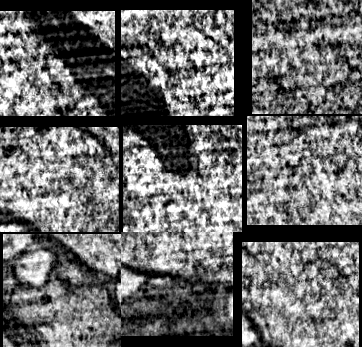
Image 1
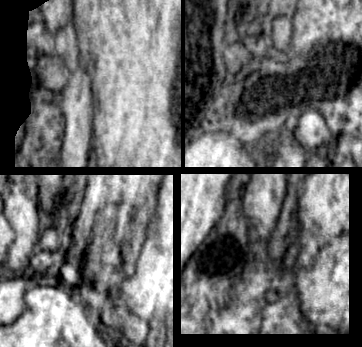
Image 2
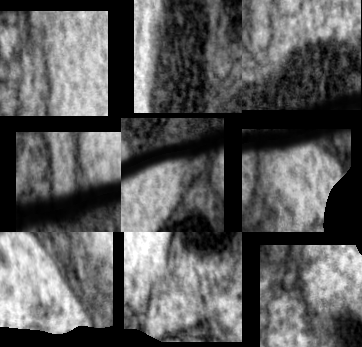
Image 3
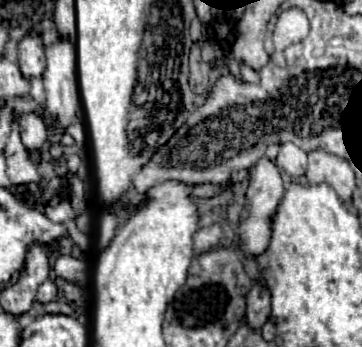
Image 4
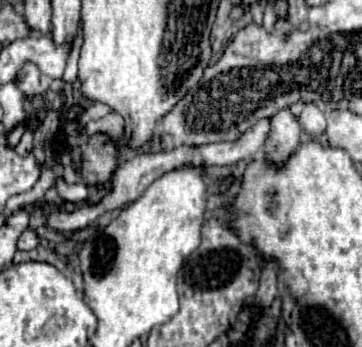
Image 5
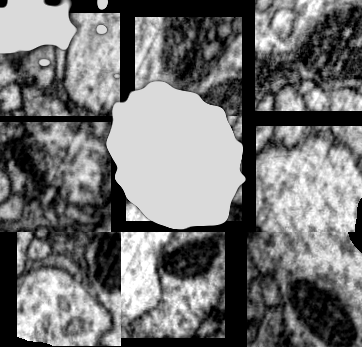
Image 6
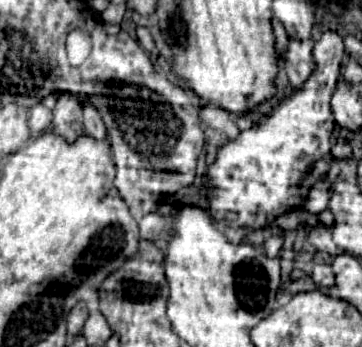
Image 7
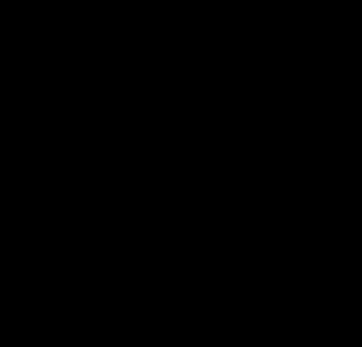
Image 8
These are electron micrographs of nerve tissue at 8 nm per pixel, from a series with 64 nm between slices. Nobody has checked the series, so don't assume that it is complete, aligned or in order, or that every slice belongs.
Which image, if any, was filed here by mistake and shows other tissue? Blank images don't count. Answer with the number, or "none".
1

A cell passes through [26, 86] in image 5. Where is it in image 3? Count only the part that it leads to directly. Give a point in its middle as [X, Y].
[5, 98]

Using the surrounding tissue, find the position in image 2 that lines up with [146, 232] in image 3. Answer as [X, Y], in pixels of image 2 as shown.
[163, 279]

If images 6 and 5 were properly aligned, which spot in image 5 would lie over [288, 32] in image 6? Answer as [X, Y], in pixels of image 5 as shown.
[290, 45]

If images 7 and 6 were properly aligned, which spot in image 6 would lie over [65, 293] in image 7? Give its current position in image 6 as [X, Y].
[283, 276]

